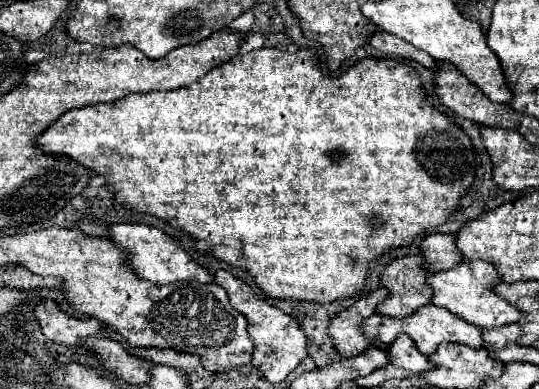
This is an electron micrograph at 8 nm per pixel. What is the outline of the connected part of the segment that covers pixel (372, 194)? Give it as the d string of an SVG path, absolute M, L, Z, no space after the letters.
M262 48L259 51L251 51L247 55L235 55L233 59L229 59L227 63L223 65L217 65L213 71L209 71L205 77L201 77L199 81L187 85L187 87L181 87L177 91L153 91L153 93L147 93L147 95L129 95L129 97L123 97L115 103L101 103L101 105L87 105L83 109L75 109L75 111L67 111L65 115L61 115L55 123L51 123L41 137L35 139L35 145L39 151L45 151L45 153L51 153L51 155L67 155L71 157L73 161L77 161L79 165L87 167L89 171L105 177L107 181L107 187L111 187L111 193L113 197L119 201L119 205L131 209L131 211L139 211L139 213L147 213L147 215L153 215L153 217L159 217L163 221L167 221L169 225L173 225L177 231L189 235L191 239L197 241L197 251L199 253L213 253L213 257L233 265L233 267L241 267L245 269L247 273L253 275L255 283L259 285L259 289L269 295L269 297L275 297L275 299L295 299L295 301L315 301L315 303L329 303L329 301L337 301L337 299L349 299L353 297L355 293L363 291L365 287L365 277L367 277L367 269L369 269L369 261L377 259L379 255L383 255L387 249L391 247L405 247L413 241L413 237L417 237L419 233L425 233L425 229L435 229L439 225L443 225L447 219L451 219L451 215L457 211L459 207L459 199L461 195L465 193L465 189L473 183L475 179L475 173L477 173L477 157L475 157L475 151L471 147L471 141L467 135L463 135L461 129L453 127L449 123L449 119L439 113L435 107L431 107L427 101L425 101L425 93L423 93L423 87L419 83L419 77L417 77L417 71L399 61L399 59L373 59L373 57L365 57L361 61L357 61L355 65L351 65L345 73L341 73L339 77L331 77L331 75L323 75L319 63L317 63L317 57L311 49L299 49L297 53L285 53L285 51L279 51L276 48Z

